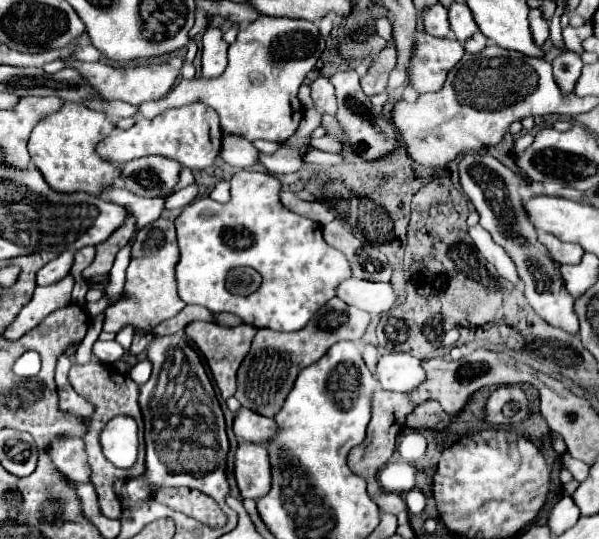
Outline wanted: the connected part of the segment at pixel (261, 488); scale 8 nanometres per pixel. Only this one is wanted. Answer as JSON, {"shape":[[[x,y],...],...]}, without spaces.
{"shape":[[[239,443],[235,451],[233,475],[241,497],[257,499],[269,491],[269,457],[263,445]]]}

